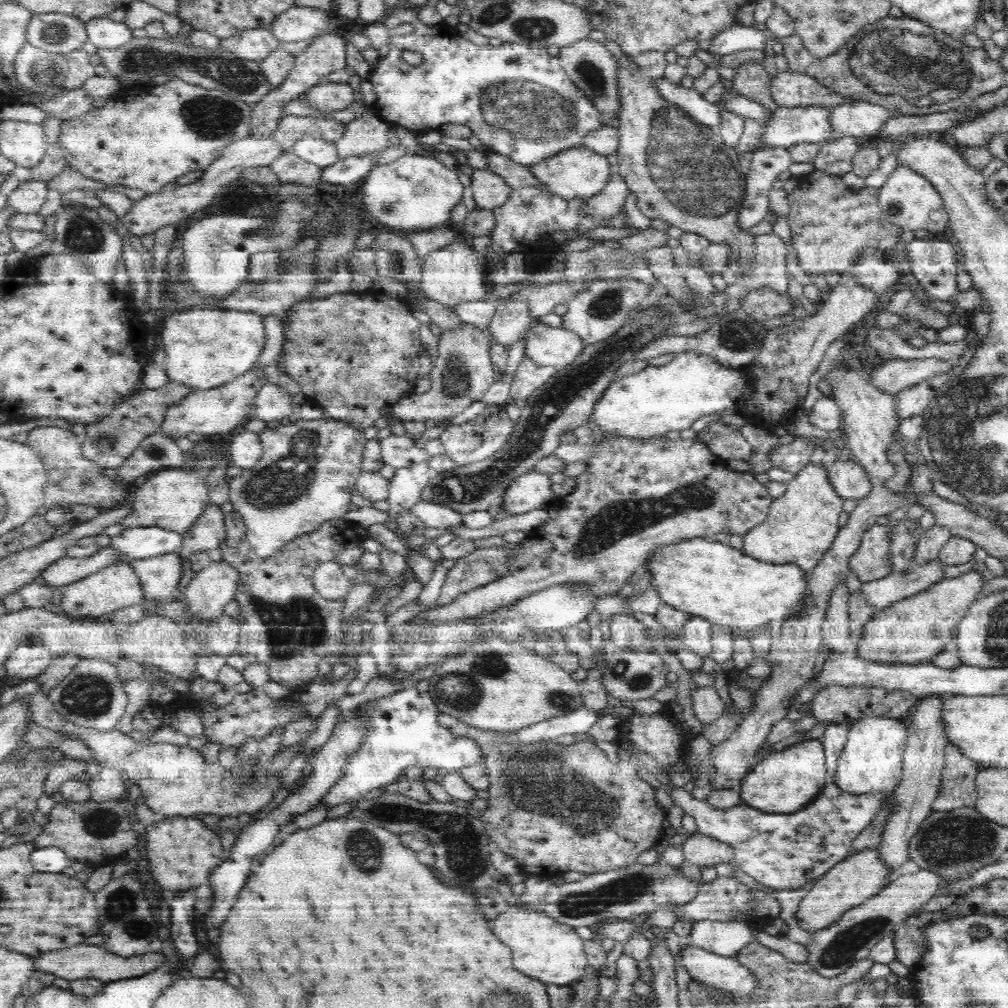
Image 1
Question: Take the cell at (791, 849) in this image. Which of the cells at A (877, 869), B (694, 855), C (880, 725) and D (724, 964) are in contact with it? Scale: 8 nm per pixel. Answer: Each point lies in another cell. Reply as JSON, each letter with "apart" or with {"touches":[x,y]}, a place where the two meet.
{"A":{"touches":[831,867]},"B":{"touches":[720,841]},"C":{"touches":[858,794]},"D":"apart"}

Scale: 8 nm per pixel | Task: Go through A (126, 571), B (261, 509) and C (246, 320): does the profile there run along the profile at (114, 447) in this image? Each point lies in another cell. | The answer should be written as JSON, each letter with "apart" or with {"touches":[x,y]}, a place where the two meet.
{"A":"apart","B":"apart","C":{"touches":[181,384]}}

